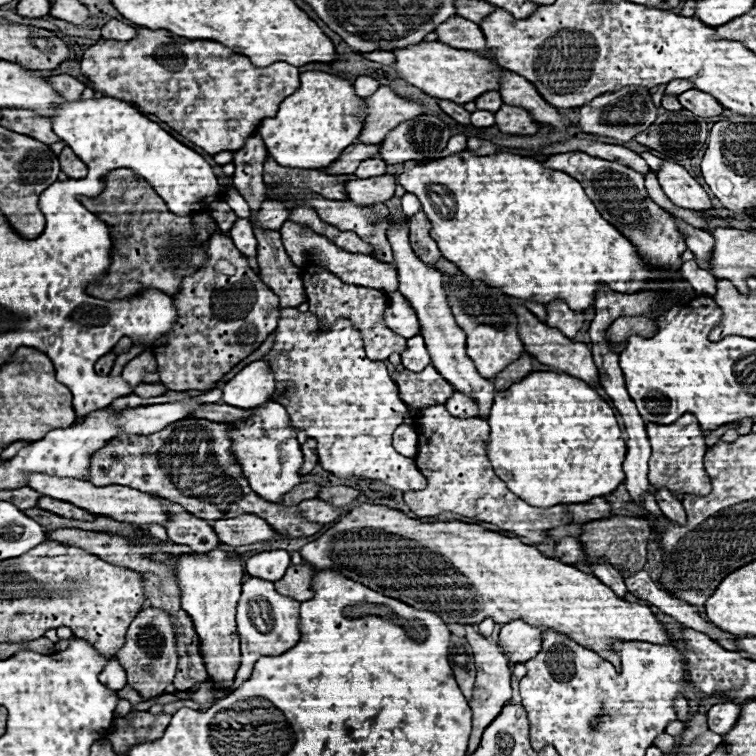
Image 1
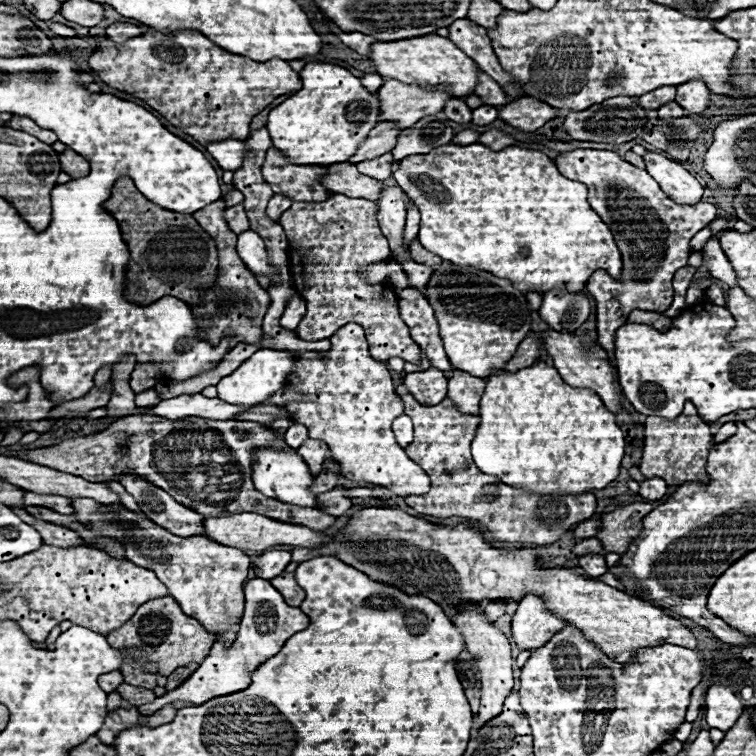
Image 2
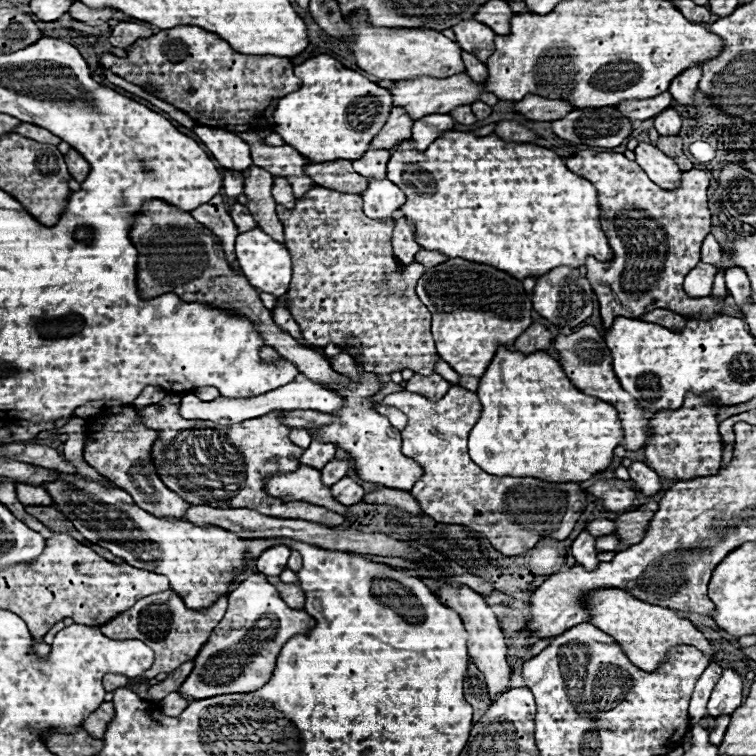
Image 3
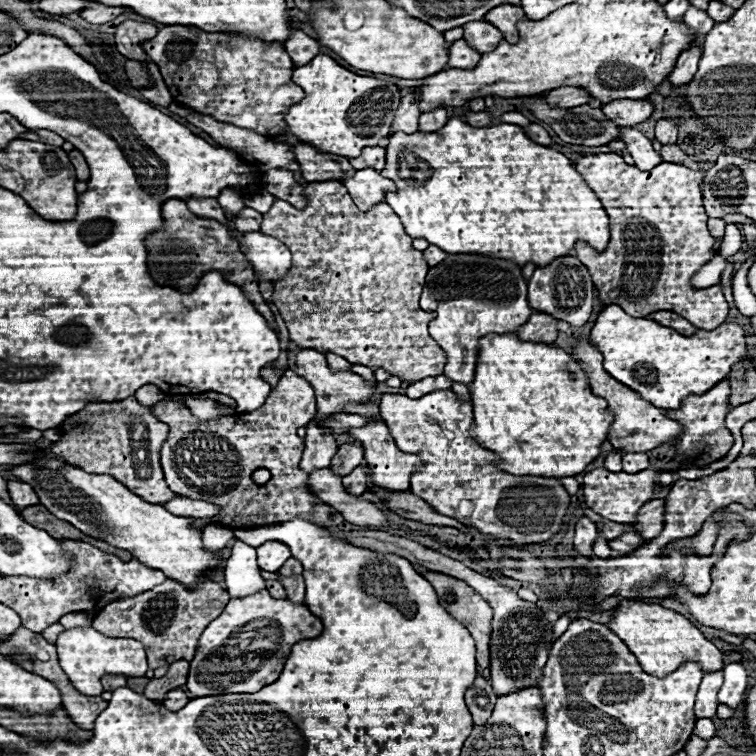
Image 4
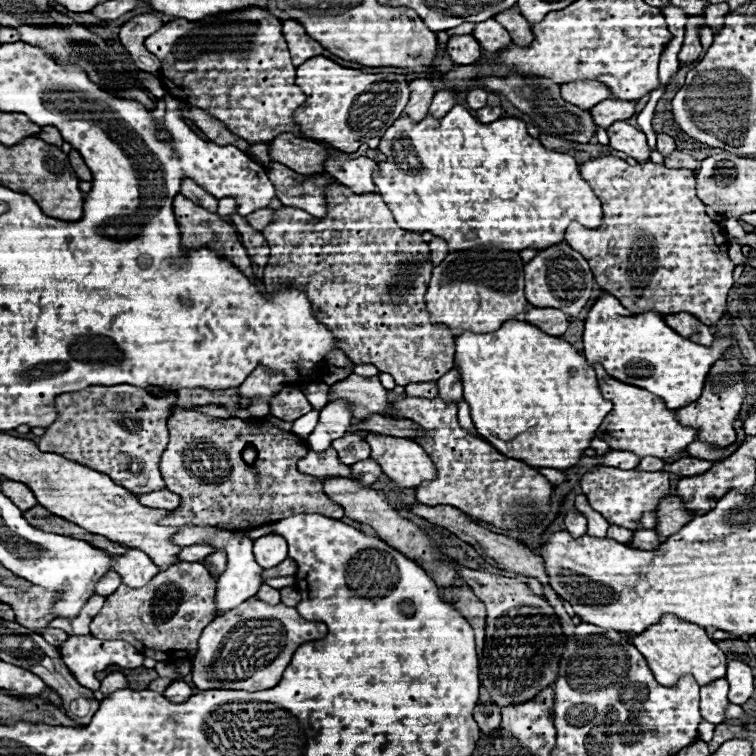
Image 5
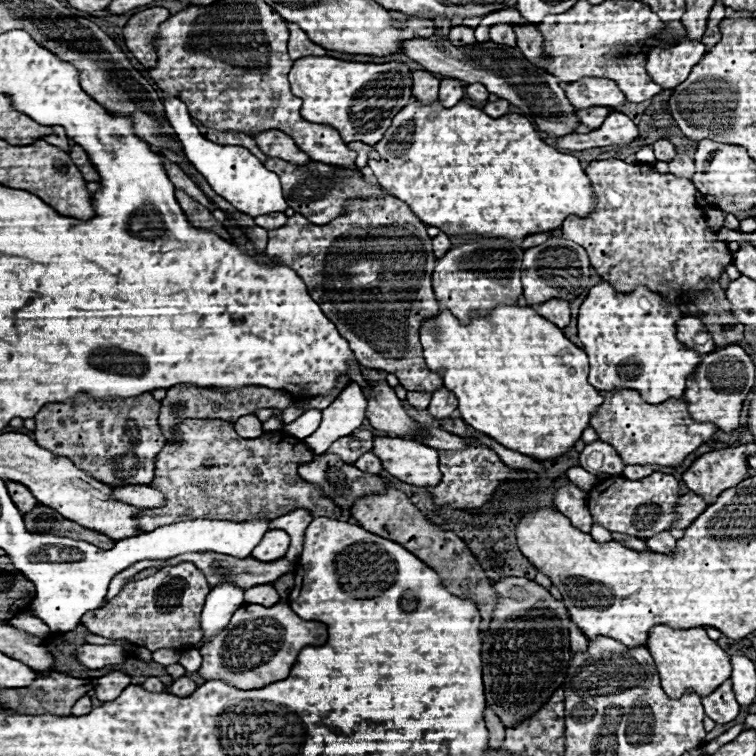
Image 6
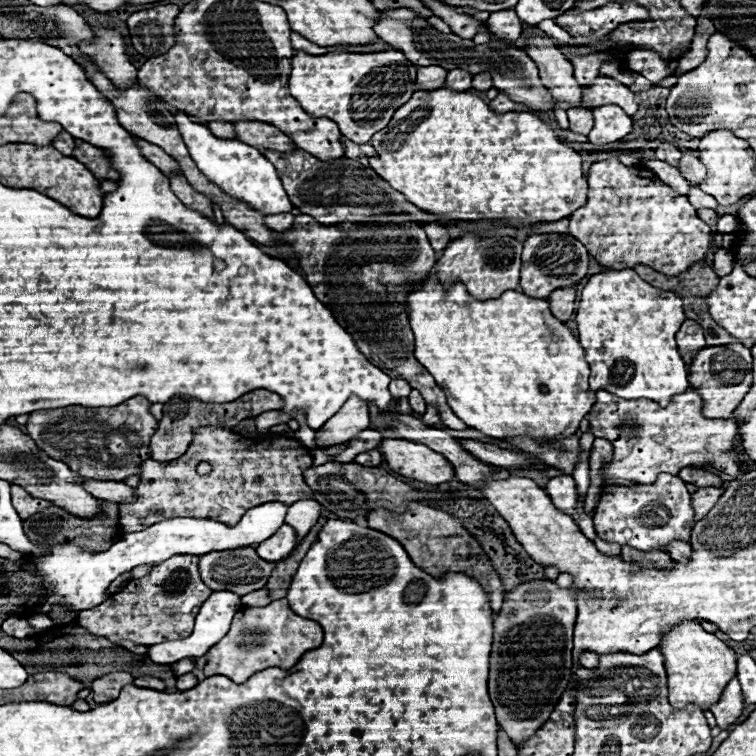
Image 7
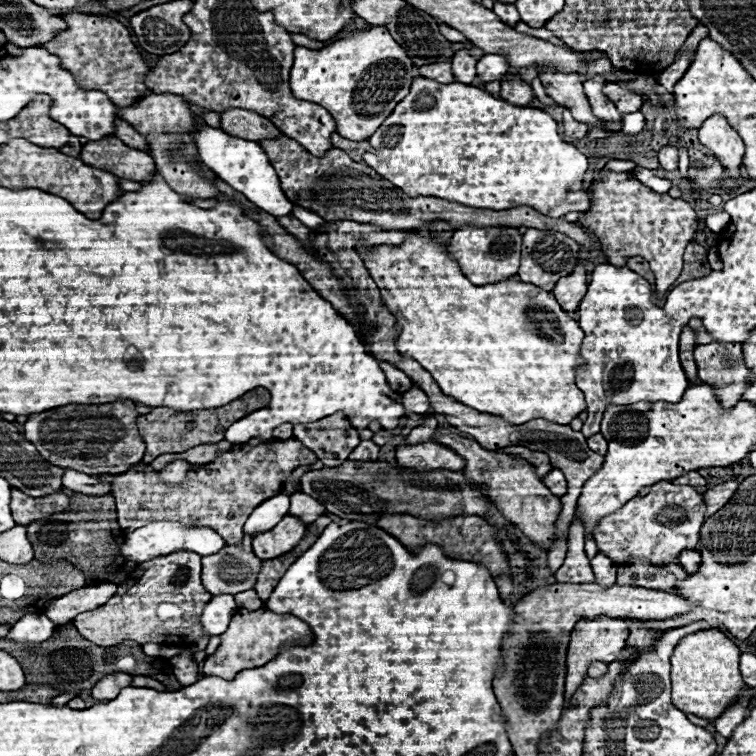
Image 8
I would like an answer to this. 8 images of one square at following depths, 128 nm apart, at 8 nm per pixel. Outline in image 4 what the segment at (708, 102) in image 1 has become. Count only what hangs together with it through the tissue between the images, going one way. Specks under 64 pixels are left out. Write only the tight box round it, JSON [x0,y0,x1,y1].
[670,44,700,86]

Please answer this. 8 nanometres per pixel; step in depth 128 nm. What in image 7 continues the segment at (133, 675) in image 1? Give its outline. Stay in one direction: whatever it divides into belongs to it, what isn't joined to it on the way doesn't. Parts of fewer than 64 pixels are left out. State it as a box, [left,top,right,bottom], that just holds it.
[78,556,212,646]

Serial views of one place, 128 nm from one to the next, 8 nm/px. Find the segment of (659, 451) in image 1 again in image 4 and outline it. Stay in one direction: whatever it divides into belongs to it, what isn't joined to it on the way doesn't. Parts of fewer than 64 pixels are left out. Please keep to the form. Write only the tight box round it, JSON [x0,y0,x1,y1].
[666,378,734,466]

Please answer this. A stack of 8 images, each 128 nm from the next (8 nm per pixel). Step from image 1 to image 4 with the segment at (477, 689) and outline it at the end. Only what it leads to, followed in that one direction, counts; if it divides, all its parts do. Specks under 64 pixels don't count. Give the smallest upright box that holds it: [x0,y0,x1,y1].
[422,570,492,680]

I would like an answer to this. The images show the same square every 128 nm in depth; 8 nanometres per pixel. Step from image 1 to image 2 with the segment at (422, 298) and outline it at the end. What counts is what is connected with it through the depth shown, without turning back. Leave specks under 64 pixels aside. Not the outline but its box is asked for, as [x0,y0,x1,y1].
[376,186,434,292]

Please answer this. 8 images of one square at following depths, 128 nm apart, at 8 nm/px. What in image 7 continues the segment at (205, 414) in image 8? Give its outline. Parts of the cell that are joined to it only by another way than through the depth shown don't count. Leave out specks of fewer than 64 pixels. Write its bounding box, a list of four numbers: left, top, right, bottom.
[150,390,282,462]

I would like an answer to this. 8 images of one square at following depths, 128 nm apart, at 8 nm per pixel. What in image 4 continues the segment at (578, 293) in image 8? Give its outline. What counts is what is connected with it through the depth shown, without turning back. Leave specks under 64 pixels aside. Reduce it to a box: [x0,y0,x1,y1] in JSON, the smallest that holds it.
[516,312,558,342]

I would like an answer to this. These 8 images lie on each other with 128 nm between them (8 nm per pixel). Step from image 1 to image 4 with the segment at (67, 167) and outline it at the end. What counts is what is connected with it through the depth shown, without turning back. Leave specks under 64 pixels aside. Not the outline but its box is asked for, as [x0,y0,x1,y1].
[68,150,90,182]

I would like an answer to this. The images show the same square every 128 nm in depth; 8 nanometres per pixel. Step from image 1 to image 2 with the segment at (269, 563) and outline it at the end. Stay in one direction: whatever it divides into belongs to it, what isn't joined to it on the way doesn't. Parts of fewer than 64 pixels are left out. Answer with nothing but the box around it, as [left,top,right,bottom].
[256,550,290,580]

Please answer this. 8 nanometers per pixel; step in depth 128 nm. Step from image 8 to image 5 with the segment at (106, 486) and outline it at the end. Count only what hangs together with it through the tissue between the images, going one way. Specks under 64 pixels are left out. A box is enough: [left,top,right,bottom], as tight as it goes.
[136,490,180,510]

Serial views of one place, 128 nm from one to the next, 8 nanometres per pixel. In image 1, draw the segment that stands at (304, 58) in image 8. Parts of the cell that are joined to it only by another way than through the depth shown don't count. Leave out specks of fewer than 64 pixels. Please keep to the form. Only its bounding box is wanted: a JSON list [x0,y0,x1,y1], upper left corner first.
[258,70,364,168]

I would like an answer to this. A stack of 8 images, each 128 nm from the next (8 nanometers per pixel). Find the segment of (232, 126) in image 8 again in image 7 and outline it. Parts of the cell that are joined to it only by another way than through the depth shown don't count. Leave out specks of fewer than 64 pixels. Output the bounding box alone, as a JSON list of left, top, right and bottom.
[234,120,294,152]

